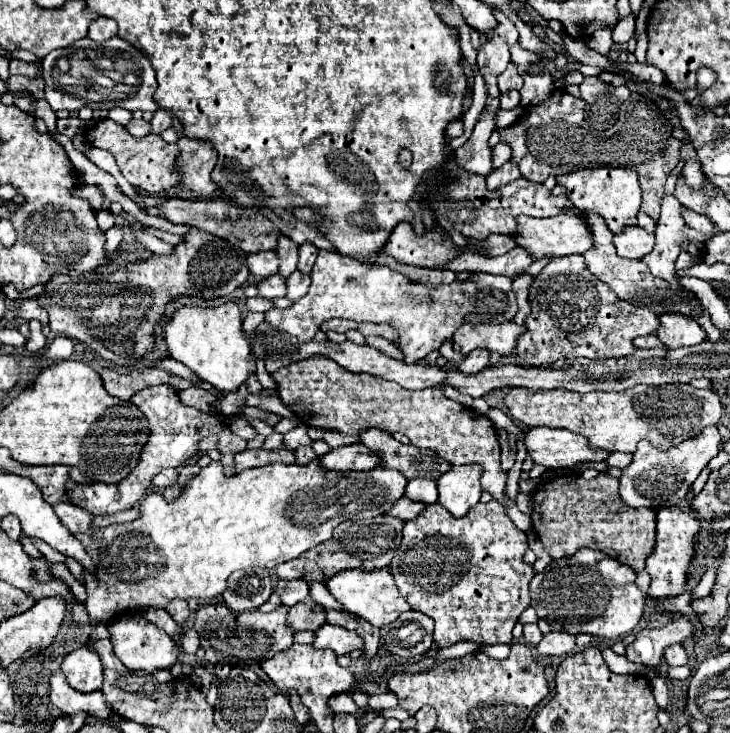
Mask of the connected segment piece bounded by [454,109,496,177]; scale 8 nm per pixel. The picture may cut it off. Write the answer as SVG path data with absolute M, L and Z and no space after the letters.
M484 109L472 137L454 153L454 161L458 167L466 169L468 173L488 175L492 171L492 149L488 147L488 139L496 129L496 111Z

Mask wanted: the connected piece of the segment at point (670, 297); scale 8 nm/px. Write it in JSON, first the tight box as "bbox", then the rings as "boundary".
{"bbox":[580,211,694,317],"boundary":[[[580,211],[580,217],[586,221],[590,233],[592,233],[592,239],[594,239],[594,247],[588,249],[586,253],[582,253],[584,257],[584,263],[586,263],[586,269],[600,281],[604,281],[620,299],[636,305],[636,307],[648,307],[652,313],[660,315],[660,313],[684,313],[688,317],[694,317],[694,303],[690,303],[688,299],[684,299],[684,293],[682,295],[674,295],[674,291],[668,289],[668,281],[664,279],[658,279],[654,277],[646,263],[642,261],[628,261],[628,259],[622,259],[616,255],[616,249],[612,249],[612,233],[608,231],[608,227],[604,225],[602,217],[598,213],[582,213]]]}

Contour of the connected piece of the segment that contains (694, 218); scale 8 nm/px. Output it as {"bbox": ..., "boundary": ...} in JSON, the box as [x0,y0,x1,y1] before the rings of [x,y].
{"bbox":[682,209,714,233],"boundary":[[[684,209],[682,217],[684,217],[688,227],[692,227],[692,229],[696,229],[700,233],[712,233],[714,231],[712,221],[708,221],[708,217],[704,217],[704,215],[700,215],[700,213],[692,211],[692,209]]]}

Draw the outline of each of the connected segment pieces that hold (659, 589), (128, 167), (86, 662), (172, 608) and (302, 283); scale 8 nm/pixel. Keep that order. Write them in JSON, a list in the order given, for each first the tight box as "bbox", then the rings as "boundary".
[{"bbox":[646,507,700,597],"boundary":[[[658,507],[656,509],[656,545],[652,557],[646,561],[646,569],[652,577],[648,595],[652,597],[676,597],[686,587],[686,571],[694,557],[694,537],[700,531],[700,521],[694,519],[688,511],[676,507]]]},{"bbox":[86,119,180,193],"boundary":[[[102,119],[86,131],[86,139],[94,147],[108,149],[116,157],[122,175],[136,189],[142,189],[146,193],[162,193],[180,183],[180,171],[176,167],[176,157],[180,155],[180,149],[178,149],[178,145],[164,143],[160,135],[148,135],[142,139],[136,139],[122,125],[110,121],[110,119]]]},{"bbox":[62,645,102,693],"boundary":[[[82,645],[68,653],[62,661],[62,673],[70,687],[82,693],[98,691],[102,687],[102,663],[94,649]]]},{"bbox":[164,599,190,625],"boundary":[[[182,599],[170,601],[170,603],[168,603],[164,609],[170,613],[170,617],[172,617],[172,619],[174,619],[178,625],[184,625],[184,623],[188,621],[188,617],[190,617],[188,603],[186,603],[186,601],[182,601]]]},{"bbox":[288,271,312,301],"boundary":[[[294,271],[290,277],[288,277],[288,299],[292,301],[298,301],[300,297],[304,297],[308,293],[308,287],[310,287],[312,279],[310,275],[304,275],[300,271]]]}]

